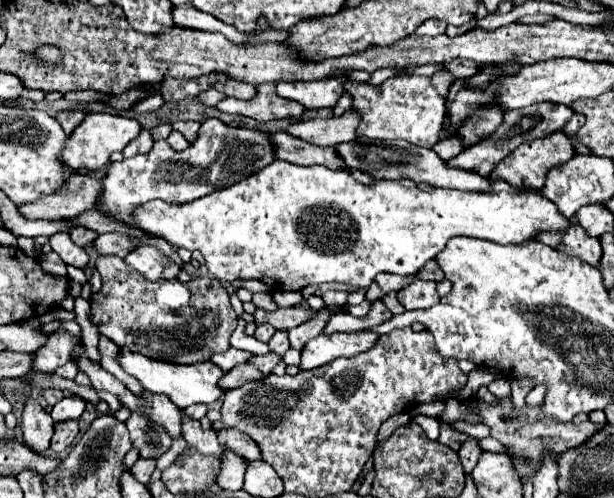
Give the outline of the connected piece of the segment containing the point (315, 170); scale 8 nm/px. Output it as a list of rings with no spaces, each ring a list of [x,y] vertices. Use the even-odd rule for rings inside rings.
[[[275,160],[271,162],[271,166],[265,166],[263,170],[259,170],[259,174],[251,174],[251,178],[245,178],[243,182],[229,186],[227,190],[215,190],[215,194],[207,194],[207,198],[199,198],[195,202],[189,204],[167,204],[167,202],[149,202],[147,206],[141,206],[139,210],[135,210],[135,222],[137,226],[153,236],[165,238],[167,242],[171,242],[177,248],[185,248],[189,252],[197,250],[205,256],[205,266],[207,270],[217,278],[217,280],[259,280],[263,284],[267,284],[271,290],[303,290],[309,284],[323,284],[323,282],[345,282],[351,284],[355,288],[369,288],[369,284],[375,280],[375,276],[379,272],[391,272],[391,274],[399,274],[399,276],[409,276],[415,274],[427,260],[435,258],[447,244],[449,238],[453,236],[471,236],[471,238],[483,238],[483,240],[491,240],[497,244],[523,244],[529,240],[535,240],[539,234],[543,232],[559,232],[565,234],[571,228],[571,222],[559,212],[559,208],[539,196],[539,192],[461,192],[461,190],[443,190],[443,188],[433,188],[431,192],[423,192],[419,188],[405,188],[399,182],[379,182],[375,180],[373,186],[363,186],[359,184],[349,170],[331,170],[327,166],[293,166],[289,162],[283,160]]]

